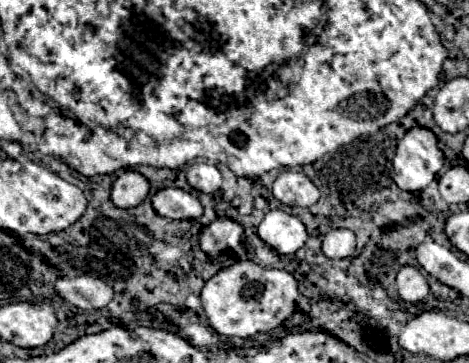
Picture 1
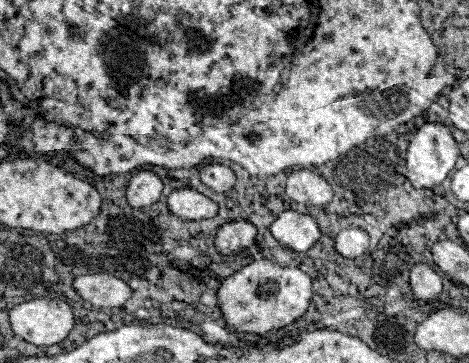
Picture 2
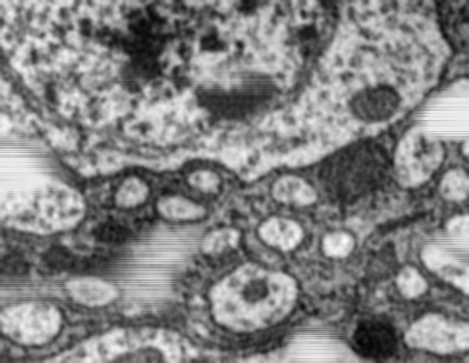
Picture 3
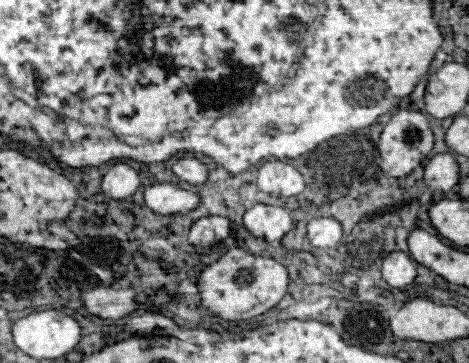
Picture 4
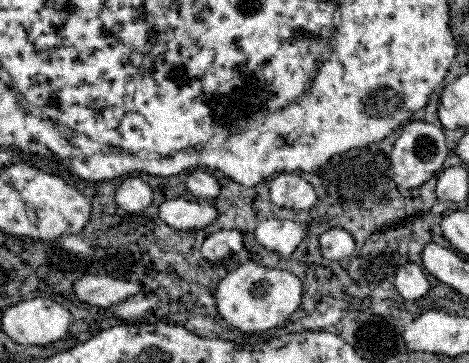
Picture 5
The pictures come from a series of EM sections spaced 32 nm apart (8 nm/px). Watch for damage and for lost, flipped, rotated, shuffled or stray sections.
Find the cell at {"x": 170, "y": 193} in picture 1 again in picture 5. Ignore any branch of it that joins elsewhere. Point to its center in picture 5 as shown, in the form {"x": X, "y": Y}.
{"x": 179, "y": 214}

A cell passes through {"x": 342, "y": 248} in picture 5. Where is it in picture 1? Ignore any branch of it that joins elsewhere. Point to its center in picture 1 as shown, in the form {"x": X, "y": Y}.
{"x": 339, "y": 244}

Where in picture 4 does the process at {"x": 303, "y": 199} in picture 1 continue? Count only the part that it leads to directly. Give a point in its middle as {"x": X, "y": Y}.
{"x": 278, "y": 178}

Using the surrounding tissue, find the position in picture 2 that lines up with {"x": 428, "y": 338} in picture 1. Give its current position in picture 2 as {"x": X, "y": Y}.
{"x": 442, "y": 336}

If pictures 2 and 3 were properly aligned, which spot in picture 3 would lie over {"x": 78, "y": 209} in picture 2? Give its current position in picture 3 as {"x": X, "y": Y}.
{"x": 64, "y": 211}

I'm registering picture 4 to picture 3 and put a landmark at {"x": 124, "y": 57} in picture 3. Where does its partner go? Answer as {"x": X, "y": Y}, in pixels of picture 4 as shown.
{"x": 111, "y": 45}

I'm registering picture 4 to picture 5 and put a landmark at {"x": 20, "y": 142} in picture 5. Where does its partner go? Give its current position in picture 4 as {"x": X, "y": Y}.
{"x": 7, "y": 130}

